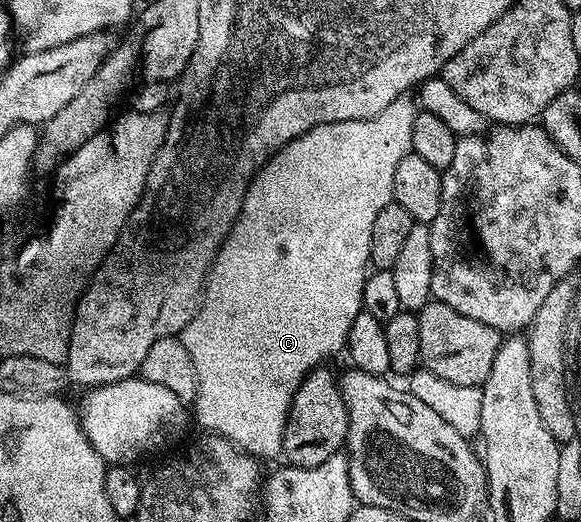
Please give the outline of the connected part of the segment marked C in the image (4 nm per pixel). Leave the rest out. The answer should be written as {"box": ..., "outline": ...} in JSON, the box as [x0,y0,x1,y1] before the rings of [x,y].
{"box":[179,95,417,462],"outline":[[[410,95],[400,96],[381,114],[364,120],[350,120],[349,122],[329,122],[293,138],[280,152],[275,152],[267,163],[255,173],[259,179],[259,228],[241,228],[241,217],[235,219],[231,232],[225,242],[219,247],[218,254],[211,264],[207,275],[207,283],[203,285],[203,299],[199,301],[197,314],[179,333],[179,341],[189,350],[189,358],[193,358],[193,367],[197,370],[197,394],[193,401],[193,420],[208,433],[224,436],[227,440],[248,452],[250,456],[266,462],[283,454],[283,431],[287,415],[291,409],[293,398],[297,390],[313,369],[320,367],[330,356],[341,353],[347,347],[349,330],[353,320],[363,311],[363,284],[369,275],[371,255],[369,254],[369,238],[373,238],[373,222],[385,206],[393,200],[393,173],[401,158],[411,151],[413,142],[413,118],[417,111],[417,104]]]}

